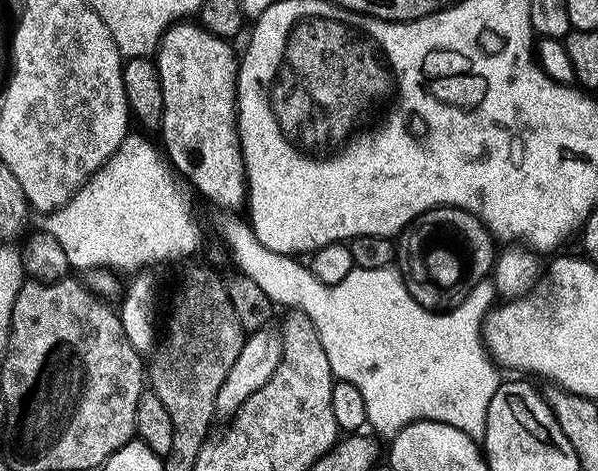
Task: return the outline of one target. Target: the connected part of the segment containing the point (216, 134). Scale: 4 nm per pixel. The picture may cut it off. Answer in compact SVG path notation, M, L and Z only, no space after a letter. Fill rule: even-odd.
M183 20L174 23L162 34L162 40L158 43L156 51L156 61L158 64L158 75L160 76L160 92L164 92L164 116L162 117L162 125L160 127L160 135L162 134L162 146L161 149L164 151L165 157L168 159L171 167L185 180L185 178L208 200L214 204L218 204L222 208L230 209L230 212L236 212L239 207L242 208L245 205L246 200L246 181L245 181L245 170L243 168L242 150L239 148L238 140L238 128L237 128L237 98L238 98L238 63L240 61L237 49L234 50L233 46L227 39L216 37L212 32L205 30L201 24L194 20Z

